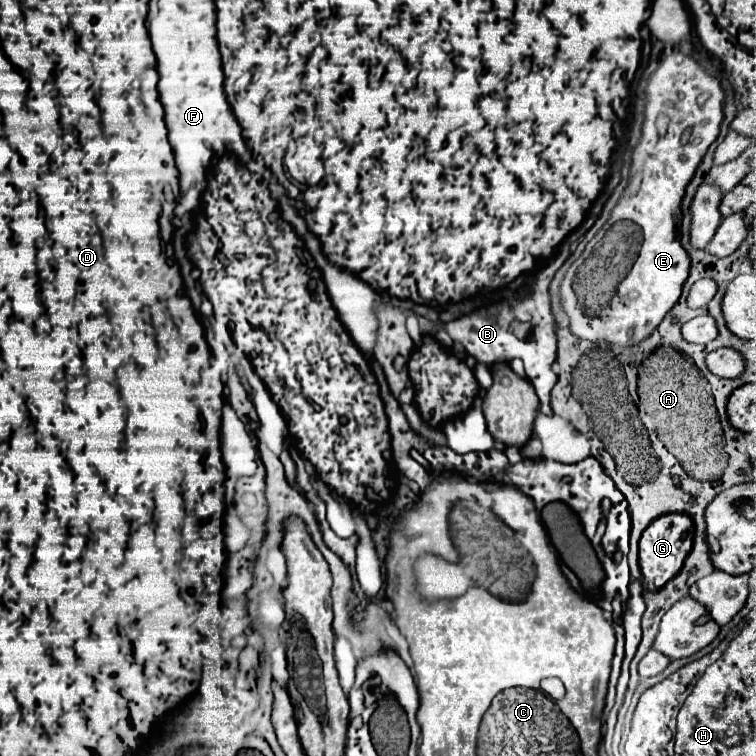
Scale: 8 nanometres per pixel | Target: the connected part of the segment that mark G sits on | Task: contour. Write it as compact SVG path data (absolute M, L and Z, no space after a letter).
M665 514L653 520L639 540L639 566L645 590L663 588L683 566L683 560L691 552L693 544L693 522L685 514Z

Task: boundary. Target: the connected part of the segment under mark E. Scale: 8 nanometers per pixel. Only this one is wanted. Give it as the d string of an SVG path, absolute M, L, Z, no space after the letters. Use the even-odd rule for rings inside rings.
M669 46L664 47L660 55L659 68L654 68L650 55L649 64L634 93L645 99L642 111L644 120L640 123L641 138L633 148L630 166L631 176L641 176L641 186L637 192L625 192L605 224L610 229L617 220L628 220L640 227L642 243L635 268L631 268L631 272L621 280L617 292L609 300L609 306L605 306L599 316L583 314L571 288L573 274L565 274L559 286L561 308L569 318L571 334L591 342L617 344L621 348L649 338L649 334L663 322L665 314L681 296L681 286L689 274L689 256L677 240L677 226L671 224L681 220L679 206L685 186L693 178L703 154L717 138L719 124L723 120L723 92L719 82L703 72L703 68L689 54L680 51L669 54ZM671 120L687 128L669 128ZM695 138L699 138L697 144L693 144Z

